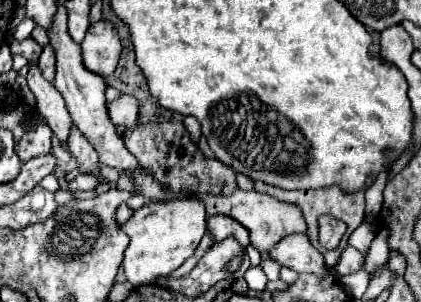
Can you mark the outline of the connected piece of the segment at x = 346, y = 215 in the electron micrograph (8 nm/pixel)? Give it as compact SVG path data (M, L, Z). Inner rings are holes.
M254 182L254 188L258 190L258 192L266 192L266 194L270 194L270 196L274 196L274 198L280 198L280 200L284 200L284 202L292 202L292 204L296 204L296 206L300 206L300 210L302 210L302 214L304 214L304 218L306 218L306 222L308 222L308 238L310 238L310 242L314 244L314 248L318 248L322 254L324 254L324 260L326 260L326 264L328 266L334 266L336 264L336 260L340 258L340 252L346 248L346 238L364 222L364 192L358 192L356 196L344 196L342 192L340 192L340 188L324 188L324 190L294 190L294 192L288 192L288 190L282 190L282 188L272 188L272 186L268 186L268 184L260 184L260 182ZM322 214L328 214L328 216L332 216L332 218L336 218L336 220L342 220L346 226L348 226L348 230L346 230L346 234L344 234L344 240L340 242L340 248L338 250L326 250L324 246L320 246L320 242L318 242L318 218L322 216Z

